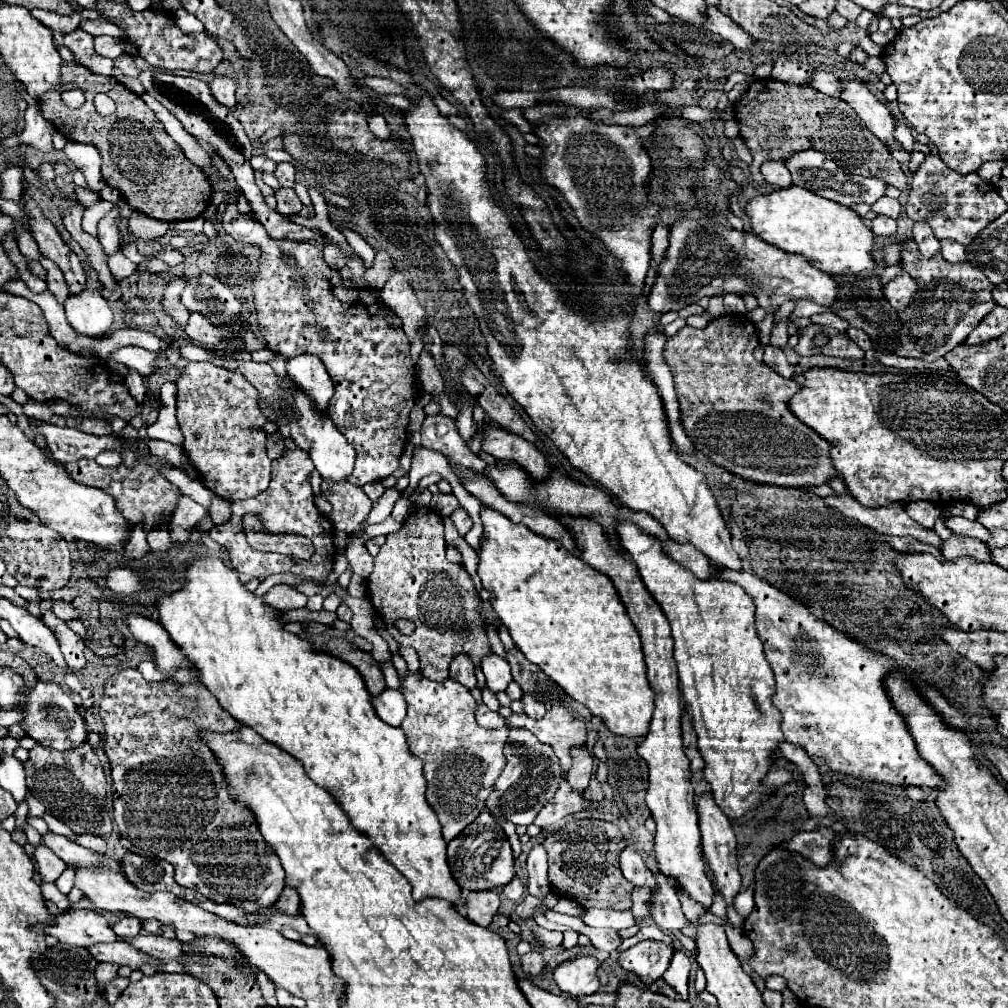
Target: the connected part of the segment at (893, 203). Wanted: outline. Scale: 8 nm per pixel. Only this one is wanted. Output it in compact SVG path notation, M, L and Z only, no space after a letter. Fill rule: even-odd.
M881 197L877 203L871 205L871 211L877 215L887 215L887 217L897 219L901 213L901 203L897 199L891 199L891 197Z

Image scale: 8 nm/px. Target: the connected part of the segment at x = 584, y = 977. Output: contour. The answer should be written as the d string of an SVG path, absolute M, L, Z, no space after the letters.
M577 955L555 967L553 979L567 995L591 995L599 989L599 961L591 955Z

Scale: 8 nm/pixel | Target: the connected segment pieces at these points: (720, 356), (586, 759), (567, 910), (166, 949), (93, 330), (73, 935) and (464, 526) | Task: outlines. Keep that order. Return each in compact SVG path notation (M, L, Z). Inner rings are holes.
M725 315L723 319L713 319L705 329L687 325L675 337L667 339L663 357L675 379L681 421L689 439L715 465L757 483L801 489L817 487L835 479L837 469L831 459L833 445L799 421L789 409L789 399L801 391L801 383L797 383L793 377L785 379L763 361L757 361L753 357L753 349L757 345L757 331L745 315Z
M573 749L573 765L567 773L567 781L569 785L579 791L585 793L589 789L589 781L593 775L593 759L585 749Z
M560 898L553 911L574 917L580 916L585 909L577 902L565 898Z
M137 935L137 939L129 941L135 945L139 951L145 951L147 955L153 955L157 959L183 959L183 943L177 939L165 939L161 935Z
M85 289L65 301L69 325L81 335L105 335L113 325L113 311L99 289Z
M67 909L67 913L55 917L53 927L49 927L49 935L57 937L65 945L75 947L117 941L117 935L113 935L105 917L89 909Z
M455 509L451 515L449 515L449 519L453 521L453 525L457 527L457 531L459 531L459 535L461 537L465 537L465 533L471 529L471 517L469 517L469 513L465 511L465 509Z

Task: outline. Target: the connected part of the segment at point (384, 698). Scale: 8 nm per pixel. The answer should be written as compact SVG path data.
M385 689L381 695L373 697L373 707L377 715L391 727L399 727L407 715L407 701L401 691L395 689Z

